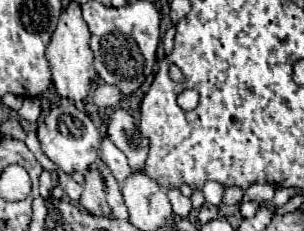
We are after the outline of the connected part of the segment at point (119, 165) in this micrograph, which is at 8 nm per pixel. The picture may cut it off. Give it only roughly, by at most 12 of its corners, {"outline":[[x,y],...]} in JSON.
{"outline":[[104,136],[98,156],[118,182],[132,172],[124,152]]}

